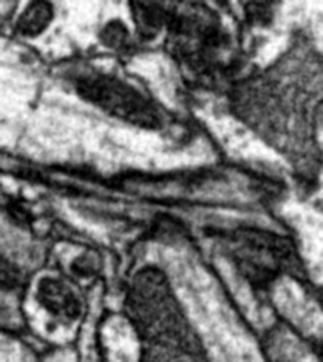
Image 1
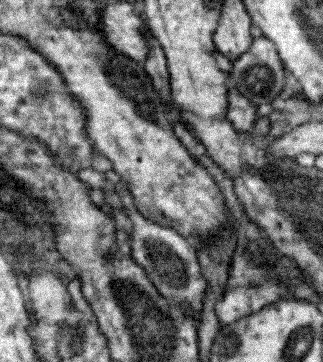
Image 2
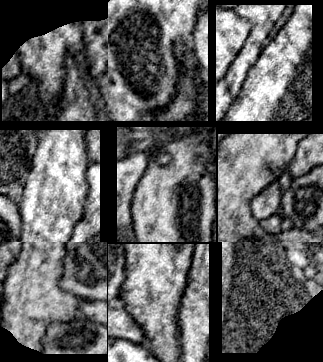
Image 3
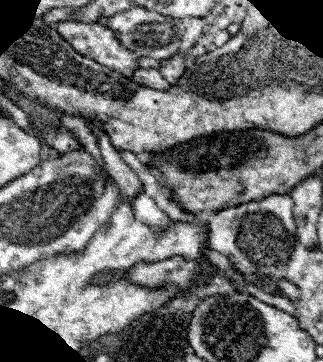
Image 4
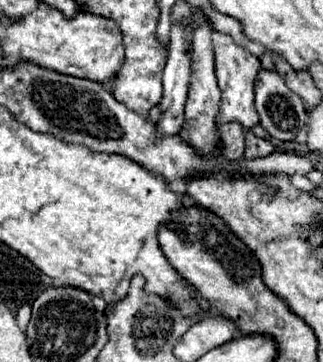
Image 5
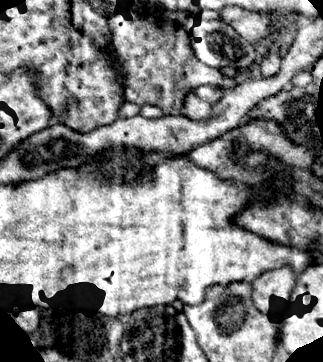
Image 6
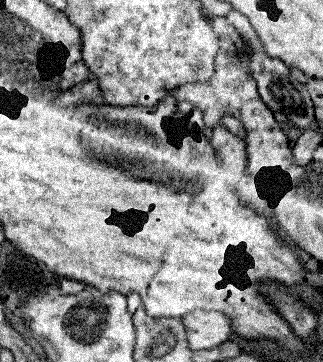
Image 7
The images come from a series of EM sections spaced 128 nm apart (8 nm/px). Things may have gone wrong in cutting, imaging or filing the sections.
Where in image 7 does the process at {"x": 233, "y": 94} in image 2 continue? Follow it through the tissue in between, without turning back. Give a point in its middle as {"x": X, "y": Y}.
{"x": 231, "y": 153}

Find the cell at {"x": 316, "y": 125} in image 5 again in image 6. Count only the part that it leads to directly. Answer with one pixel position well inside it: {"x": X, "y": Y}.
{"x": 271, "y": 63}

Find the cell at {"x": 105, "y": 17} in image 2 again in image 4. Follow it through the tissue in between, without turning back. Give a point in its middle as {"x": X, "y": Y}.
{"x": 2, "y": 151}

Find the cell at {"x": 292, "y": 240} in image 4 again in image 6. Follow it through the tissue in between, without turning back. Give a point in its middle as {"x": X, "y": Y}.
{"x": 240, "y": 343}

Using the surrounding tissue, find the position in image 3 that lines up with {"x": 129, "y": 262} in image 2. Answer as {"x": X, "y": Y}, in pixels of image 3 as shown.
{"x": 74, "y": 226}

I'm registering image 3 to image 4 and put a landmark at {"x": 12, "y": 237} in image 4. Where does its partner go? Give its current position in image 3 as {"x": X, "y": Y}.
{"x": 126, "y": 24}

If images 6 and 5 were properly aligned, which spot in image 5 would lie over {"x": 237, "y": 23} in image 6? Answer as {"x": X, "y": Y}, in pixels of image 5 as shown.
{"x": 305, "y": 103}

